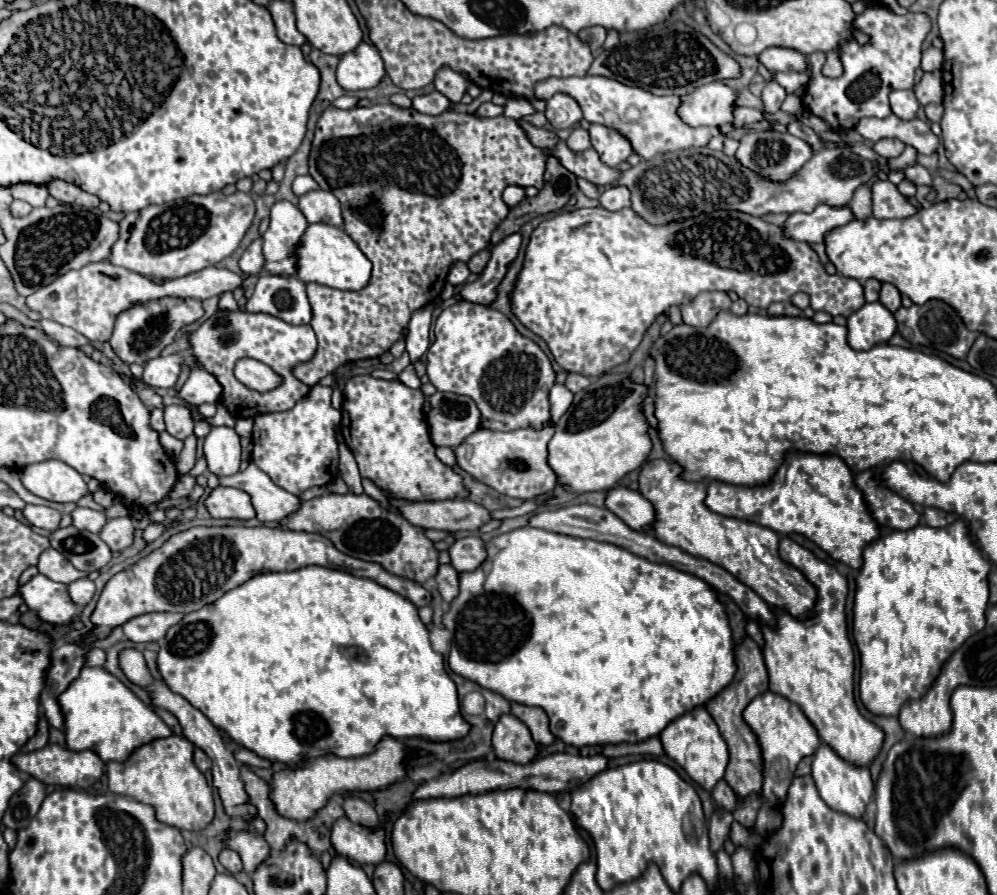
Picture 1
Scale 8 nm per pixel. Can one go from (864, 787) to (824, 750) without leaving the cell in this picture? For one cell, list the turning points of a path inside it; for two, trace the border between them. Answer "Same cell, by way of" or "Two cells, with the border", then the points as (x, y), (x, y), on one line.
Same cell, by way of (844, 767)

